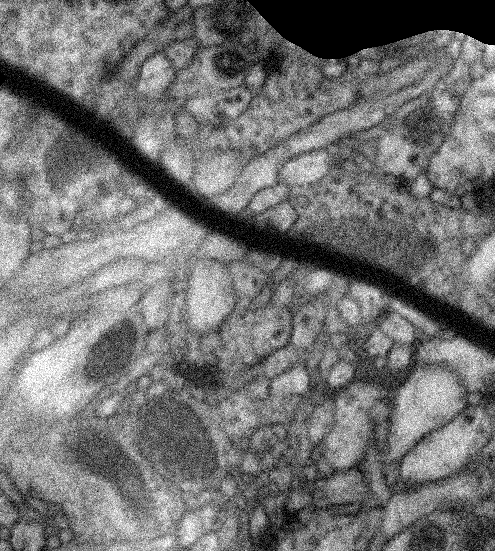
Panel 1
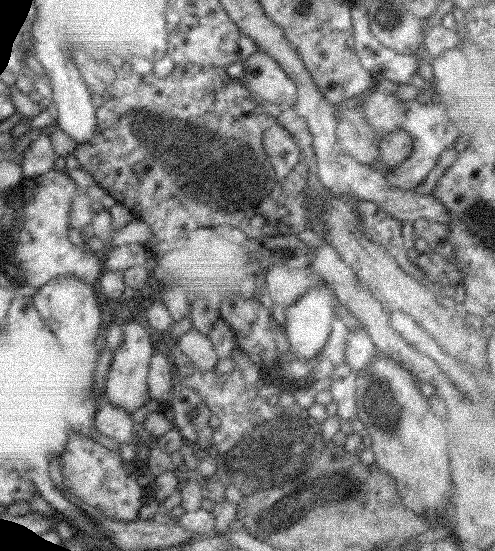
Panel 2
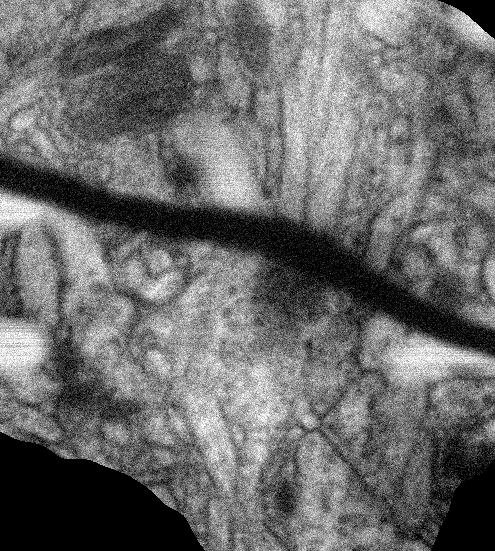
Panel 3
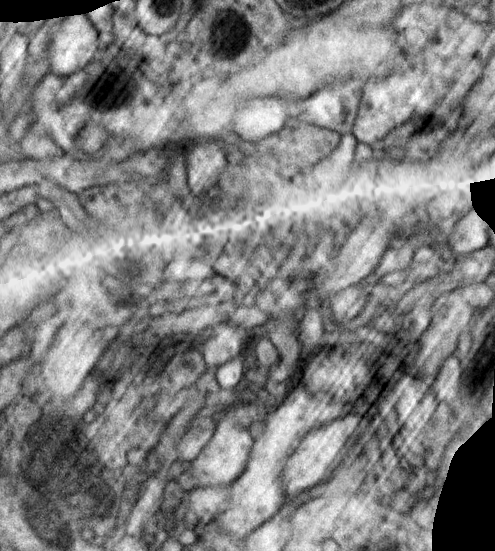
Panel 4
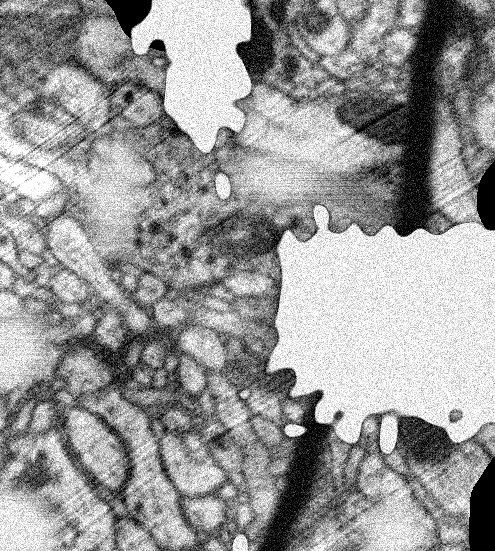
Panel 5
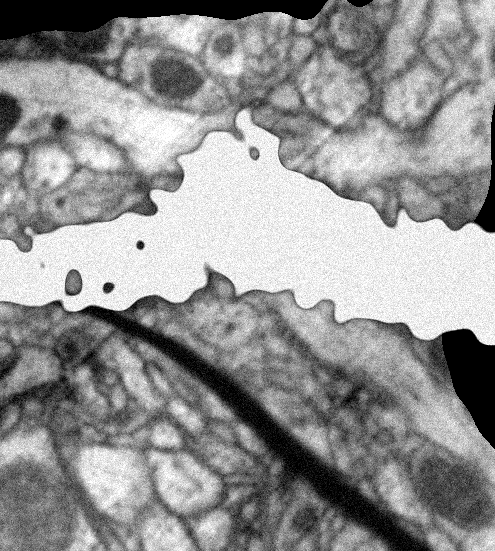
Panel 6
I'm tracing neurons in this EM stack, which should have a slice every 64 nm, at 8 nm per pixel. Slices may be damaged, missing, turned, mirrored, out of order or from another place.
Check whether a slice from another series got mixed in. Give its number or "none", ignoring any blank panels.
none

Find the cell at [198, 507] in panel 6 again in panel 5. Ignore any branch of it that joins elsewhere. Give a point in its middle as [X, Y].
[183, 456]

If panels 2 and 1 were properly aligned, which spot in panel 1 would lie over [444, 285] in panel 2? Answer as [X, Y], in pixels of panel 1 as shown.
[97, 219]

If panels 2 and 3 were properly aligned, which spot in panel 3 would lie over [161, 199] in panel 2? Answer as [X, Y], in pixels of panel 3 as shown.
[229, 309]

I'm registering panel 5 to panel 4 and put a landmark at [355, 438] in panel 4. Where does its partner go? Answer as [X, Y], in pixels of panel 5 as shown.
[52, 424]

